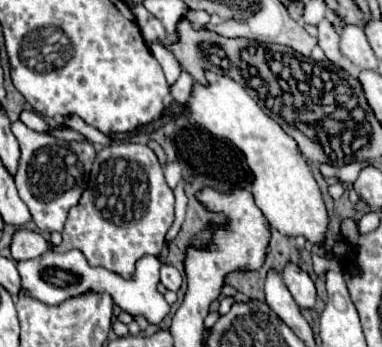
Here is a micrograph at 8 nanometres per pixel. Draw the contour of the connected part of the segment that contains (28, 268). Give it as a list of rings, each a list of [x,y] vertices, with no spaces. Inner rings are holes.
[[[68,250],[68,252],[46,252],[40,258],[18,262],[18,272],[22,276],[22,288],[28,296],[48,304],[56,306],[62,304],[68,298],[84,296],[84,292],[96,292],[96,294],[110,294],[112,302],[122,308],[124,312],[132,316],[144,316],[150,324],[160,324],[164,316],[170,312],[170,304],[164,300],[164,296],[158,292],[160,284],[160,270],[162,262],[158,256],[142,256],[136,262],[132,278],[122,278],[116,272],[110,272],[106,268],[90,266],[86,256],[80,250]]]

